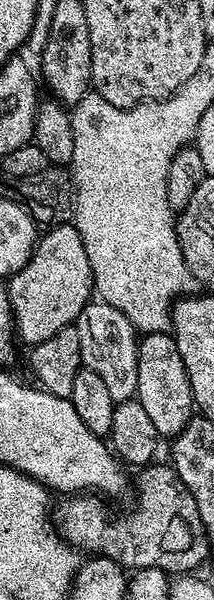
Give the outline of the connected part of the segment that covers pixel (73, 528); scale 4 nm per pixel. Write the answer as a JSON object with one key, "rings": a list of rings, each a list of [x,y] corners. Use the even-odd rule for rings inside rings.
{"rings":[[[152,462],[142,468],[139,475],[134,476],[133,491],[139,500],[132,511],[124,515],[114,515],[98,494],[75,495],[63,497],[59,504],[53,507],[53,526],[59,532],[64,543],[83,553],[94,553],[96,556],[112,559],[124,569],[130,567],[157,568],[164,573],[182,572],[182,567],[191,567],[195,563],[195,555],[188,544],[182,542],[178,534],[185,537],[176,525],[177,512],[175,511],[177,489],[180,485],[175,475],[175,468],[166,462]]]}

